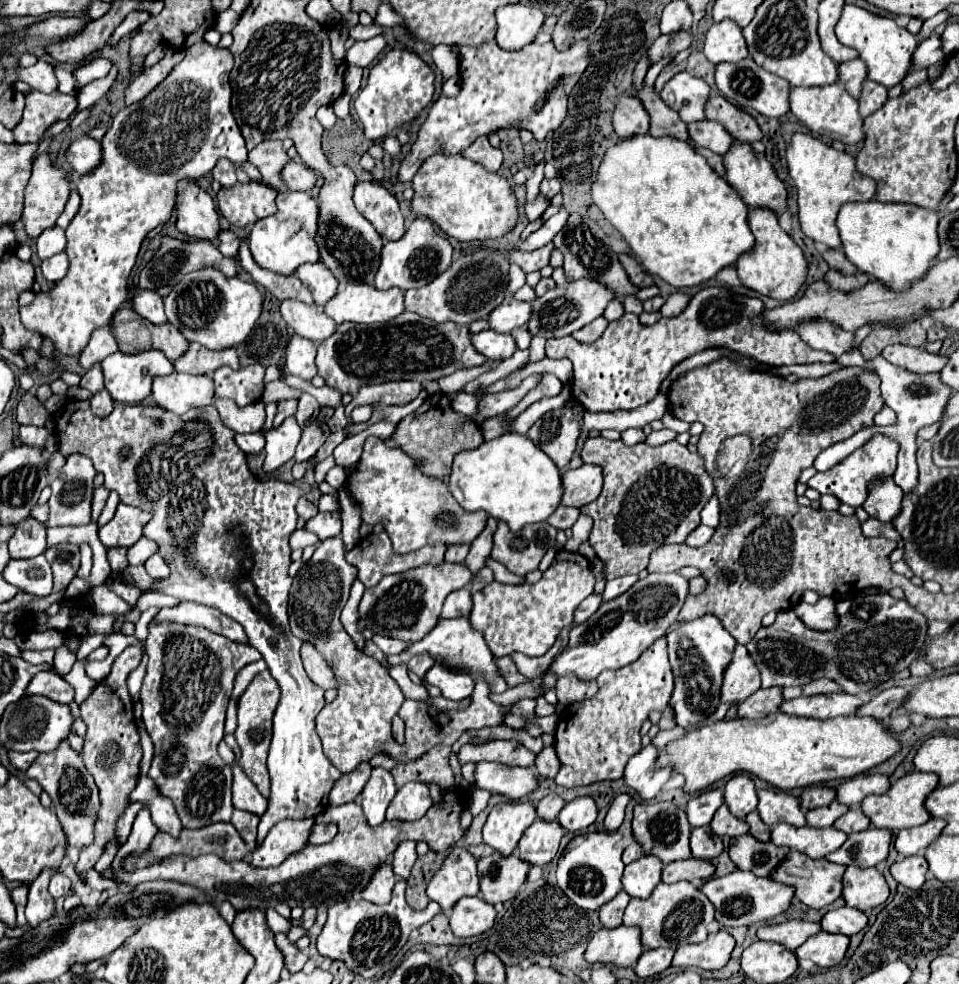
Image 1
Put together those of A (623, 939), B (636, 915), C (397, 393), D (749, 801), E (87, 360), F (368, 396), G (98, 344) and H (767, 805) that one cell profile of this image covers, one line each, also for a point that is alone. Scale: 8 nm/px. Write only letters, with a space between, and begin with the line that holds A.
A
B
C F
D
E G
H

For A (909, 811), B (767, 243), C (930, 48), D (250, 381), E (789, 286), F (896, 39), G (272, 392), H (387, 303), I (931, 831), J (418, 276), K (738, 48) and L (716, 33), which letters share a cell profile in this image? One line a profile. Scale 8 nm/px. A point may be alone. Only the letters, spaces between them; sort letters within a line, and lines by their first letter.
A
B E
C
D
F
G
H
I
J
K L

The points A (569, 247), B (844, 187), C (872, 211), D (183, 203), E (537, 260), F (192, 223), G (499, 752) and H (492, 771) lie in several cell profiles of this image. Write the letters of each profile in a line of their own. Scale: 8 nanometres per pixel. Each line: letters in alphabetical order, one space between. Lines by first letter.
A
B
C
D F
E
G
H

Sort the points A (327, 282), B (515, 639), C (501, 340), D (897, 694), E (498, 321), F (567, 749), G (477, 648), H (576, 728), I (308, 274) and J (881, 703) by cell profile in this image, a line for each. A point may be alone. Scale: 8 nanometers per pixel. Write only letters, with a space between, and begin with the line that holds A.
A I
B
C
D J
E
F H
G

